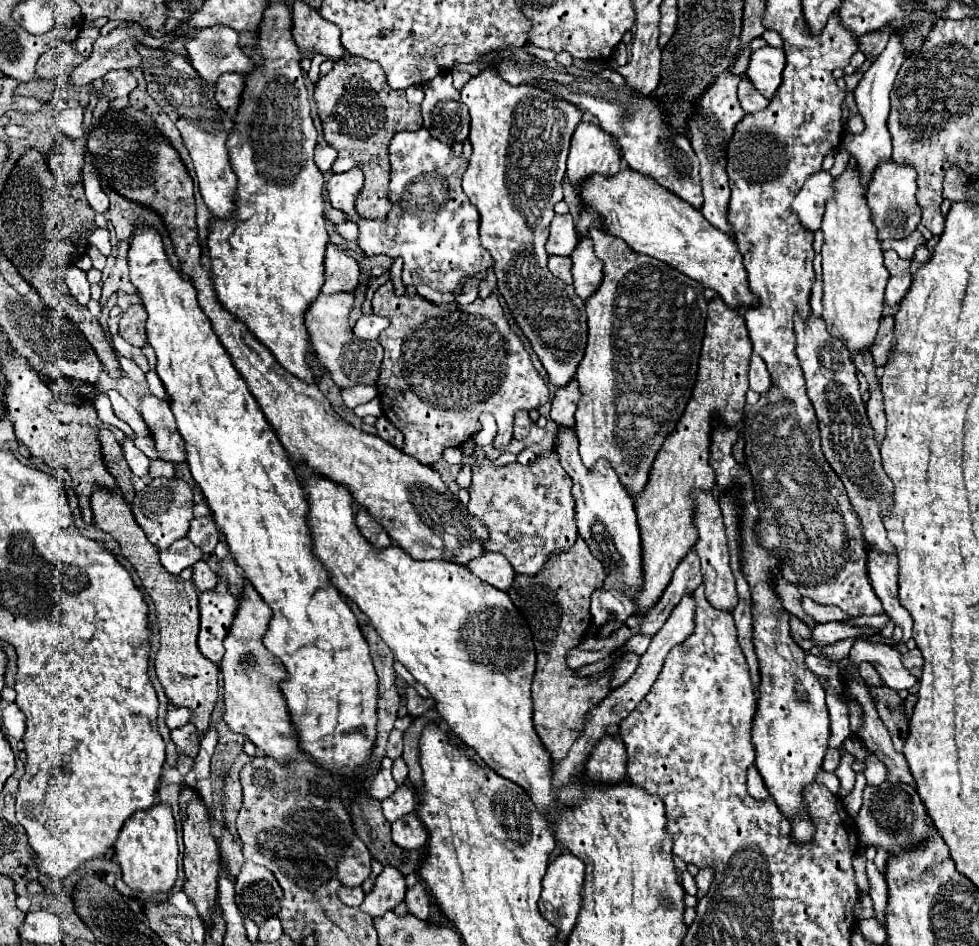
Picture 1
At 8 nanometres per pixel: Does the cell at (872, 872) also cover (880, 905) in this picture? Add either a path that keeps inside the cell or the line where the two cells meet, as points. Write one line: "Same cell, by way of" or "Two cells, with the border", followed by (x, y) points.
Same cell, by way of (879, 889)

